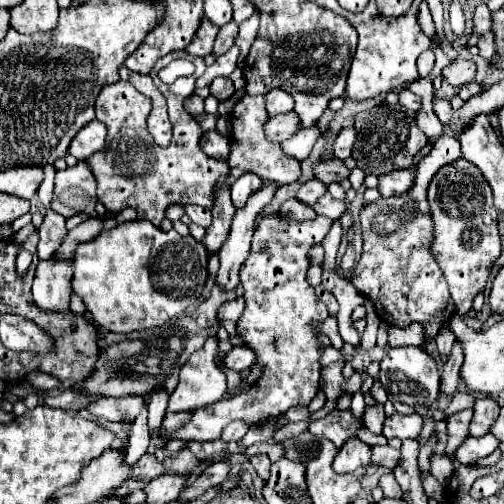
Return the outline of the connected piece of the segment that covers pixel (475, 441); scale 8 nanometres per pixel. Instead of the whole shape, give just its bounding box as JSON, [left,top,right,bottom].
[455,435,499,465]

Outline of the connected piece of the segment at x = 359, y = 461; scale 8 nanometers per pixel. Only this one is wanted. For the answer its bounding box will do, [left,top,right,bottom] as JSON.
[333,437,371,473]

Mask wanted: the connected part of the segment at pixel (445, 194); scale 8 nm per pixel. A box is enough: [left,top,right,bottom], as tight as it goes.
[427,157,501,315]

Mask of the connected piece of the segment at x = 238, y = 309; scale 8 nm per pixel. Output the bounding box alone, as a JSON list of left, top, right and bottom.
[217,299,245,337]

